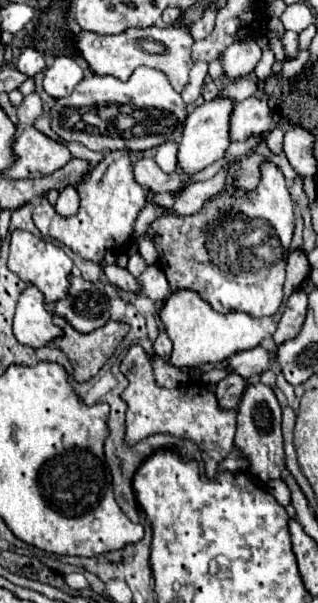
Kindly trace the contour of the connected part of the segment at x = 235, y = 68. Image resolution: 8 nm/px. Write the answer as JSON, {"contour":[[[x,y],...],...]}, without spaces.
{"contour":[[[244,40],[244,42],[234,42],[232,46],[226,48],[222,54],[224,60],[224,72],[230,78],[242,78],[254,72],[256,64],[260,62],[262,50],[254,40]]]}

